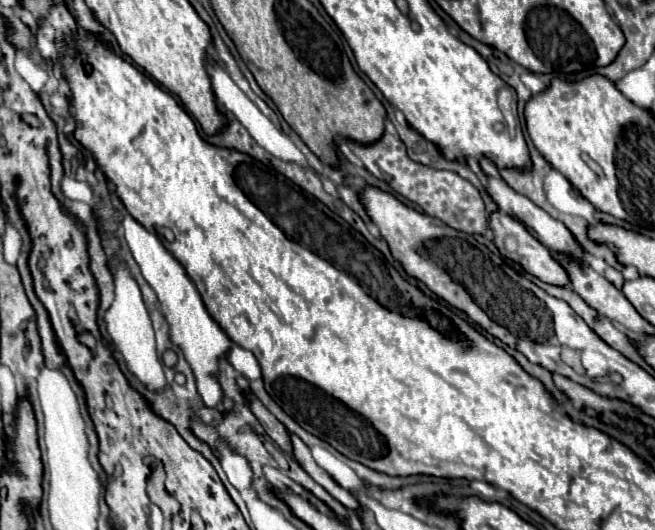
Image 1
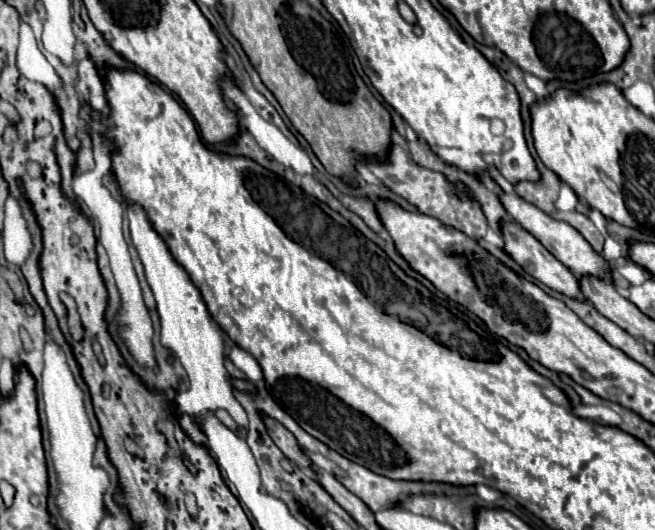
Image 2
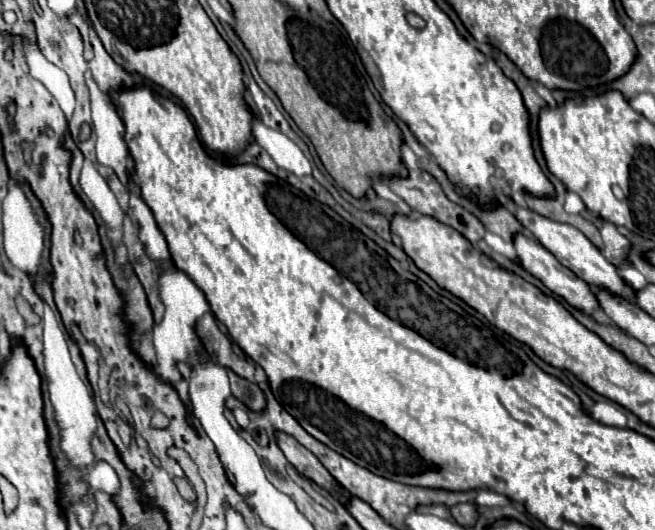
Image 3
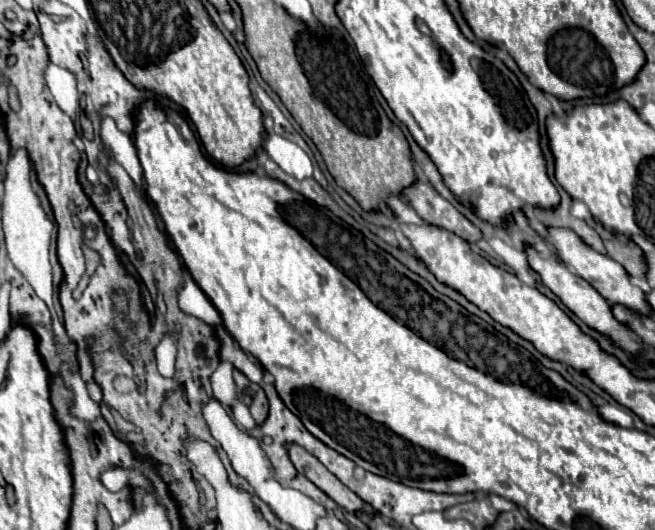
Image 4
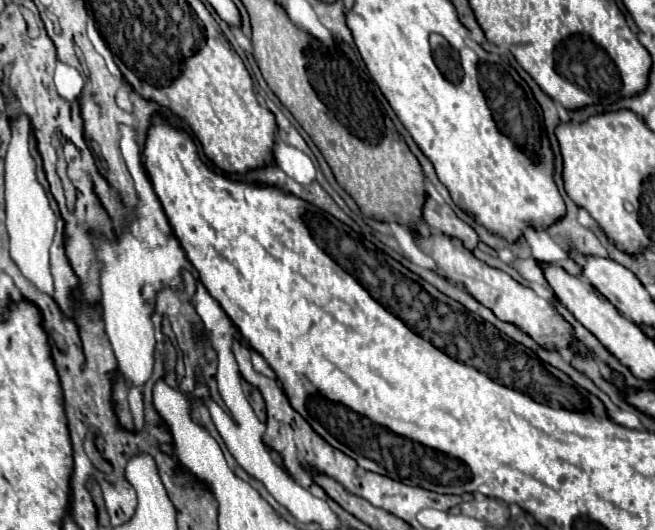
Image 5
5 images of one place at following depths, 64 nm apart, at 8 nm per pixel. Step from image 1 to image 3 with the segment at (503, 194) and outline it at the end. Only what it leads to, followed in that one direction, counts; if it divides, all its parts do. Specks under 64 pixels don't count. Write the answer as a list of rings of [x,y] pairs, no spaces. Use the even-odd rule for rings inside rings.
[[[516,206],[516,218],[518,218],[518,222],[520,222],[524,228],[528,228],[528,230],[532,232],[532,236],[534,236],[544,248],[548,248],[566,268],[570,268],[578,278],[582,278],[584,282],[588,282],[592,288],[604,288],[604,290],[608,290],[608,292],[612,292],[612,294],[618,294],[618,296],[624,296],[624,298],[634,300],[634,290],[628,288],[628,286],[622,282],[622,278],[620,278],[618,272],[616,272],[616,266],[610,264],[610,262],[602,256],[602,252],[600,252],[580,230],[572,228],[570,224],[560,224],[560,222],[548,220],[548,218],[540,216],[540,214],[536,214],[536,212],[528,210],[528,208],[522,208],[522,206]]]

